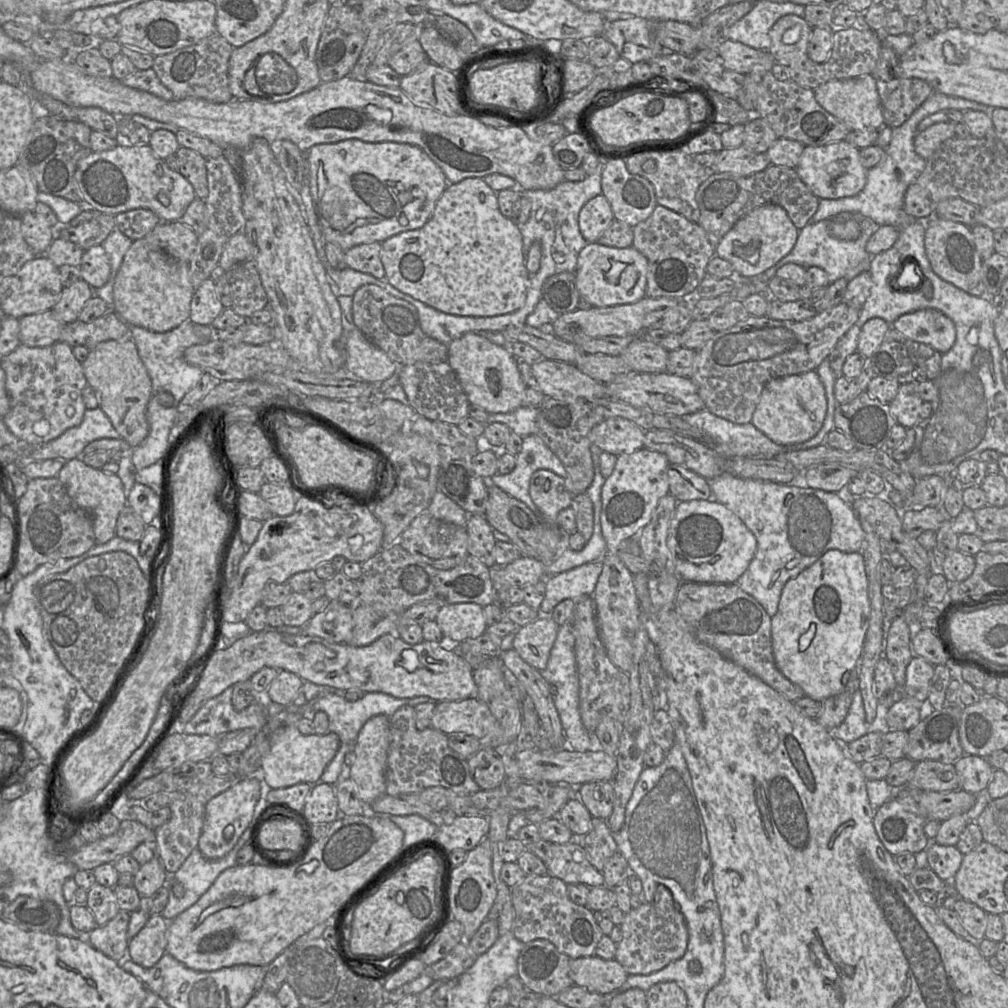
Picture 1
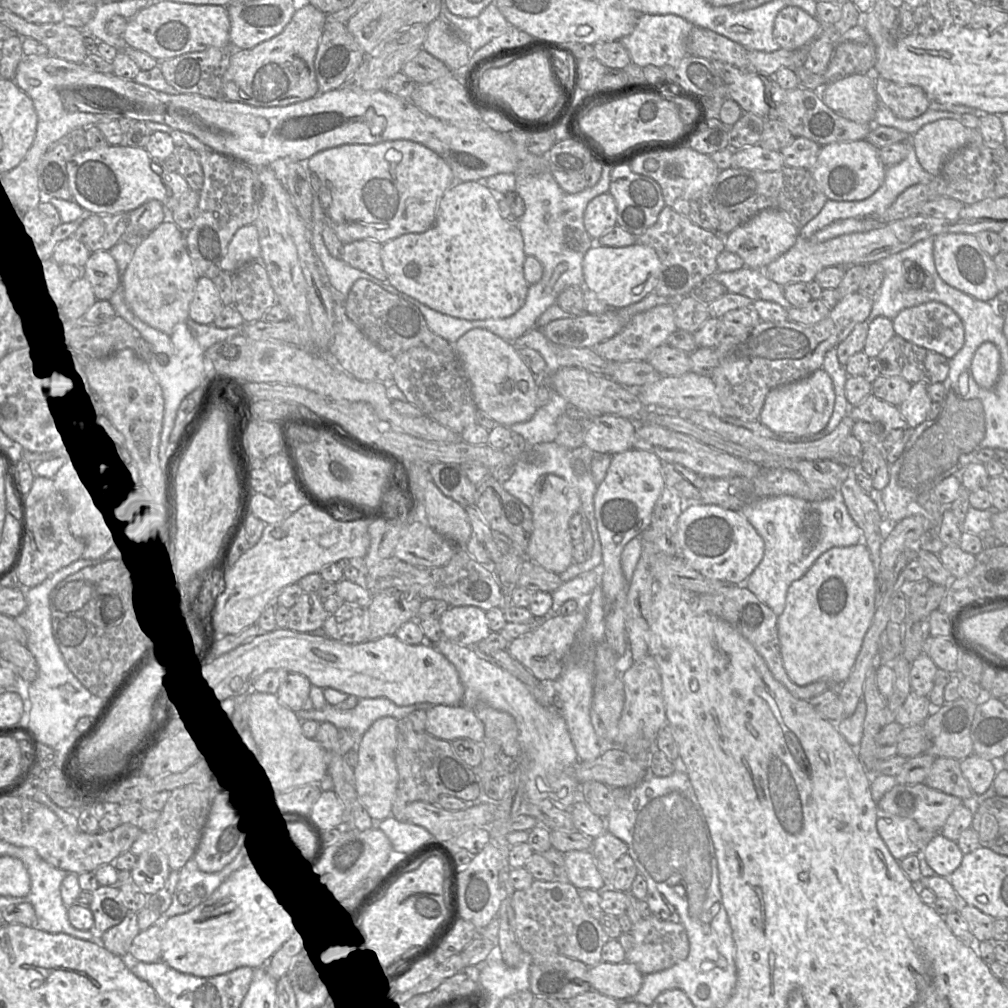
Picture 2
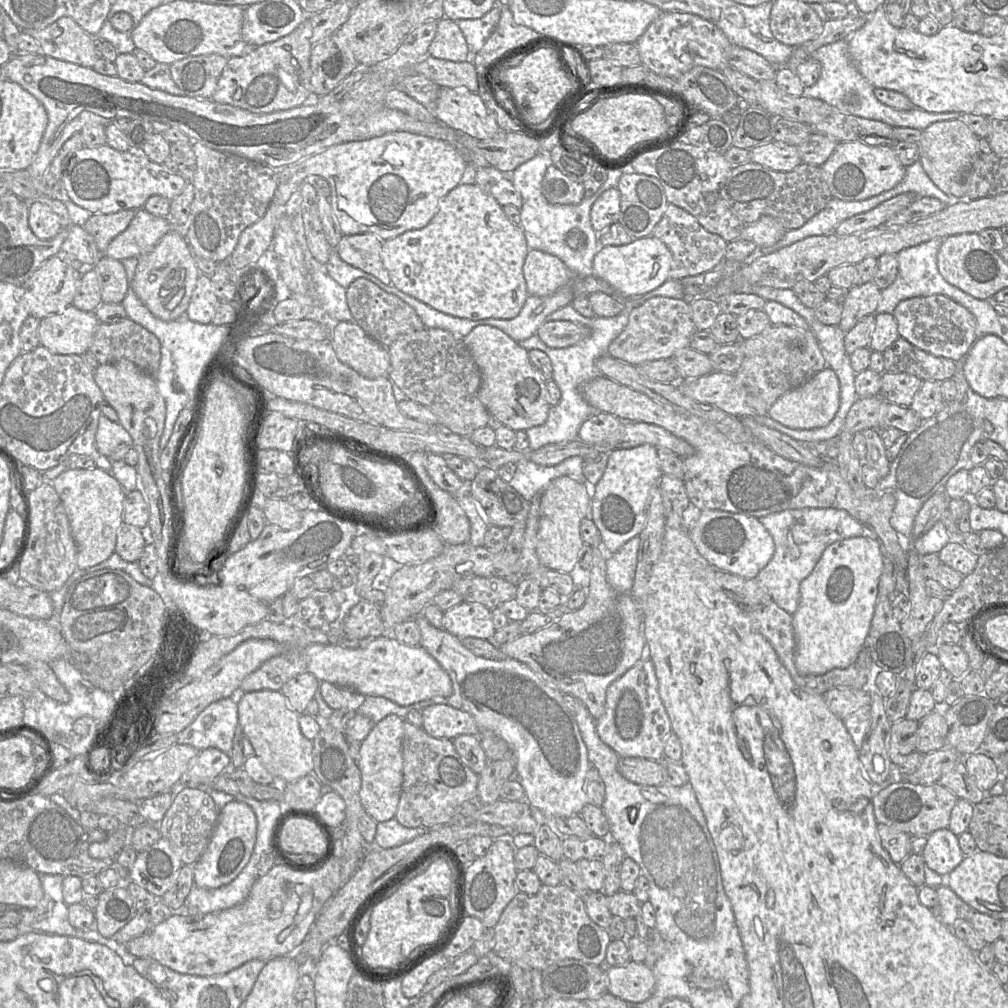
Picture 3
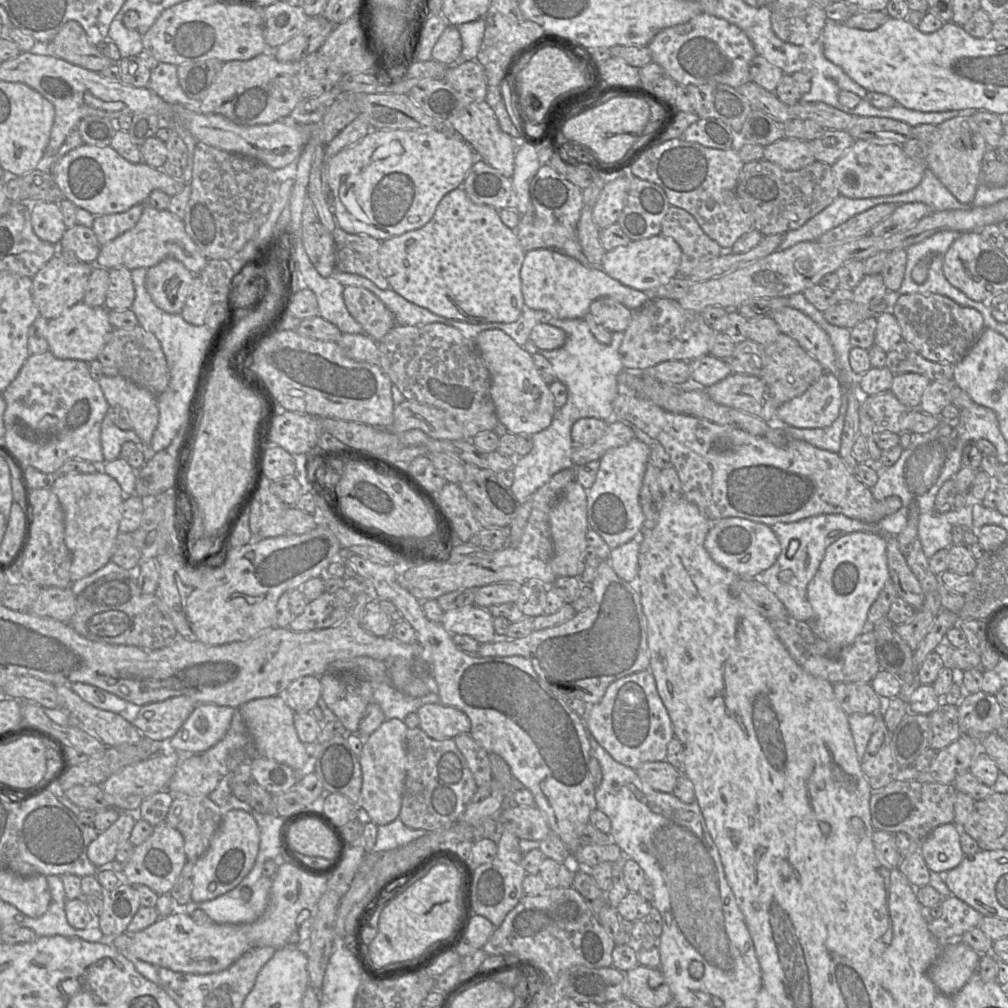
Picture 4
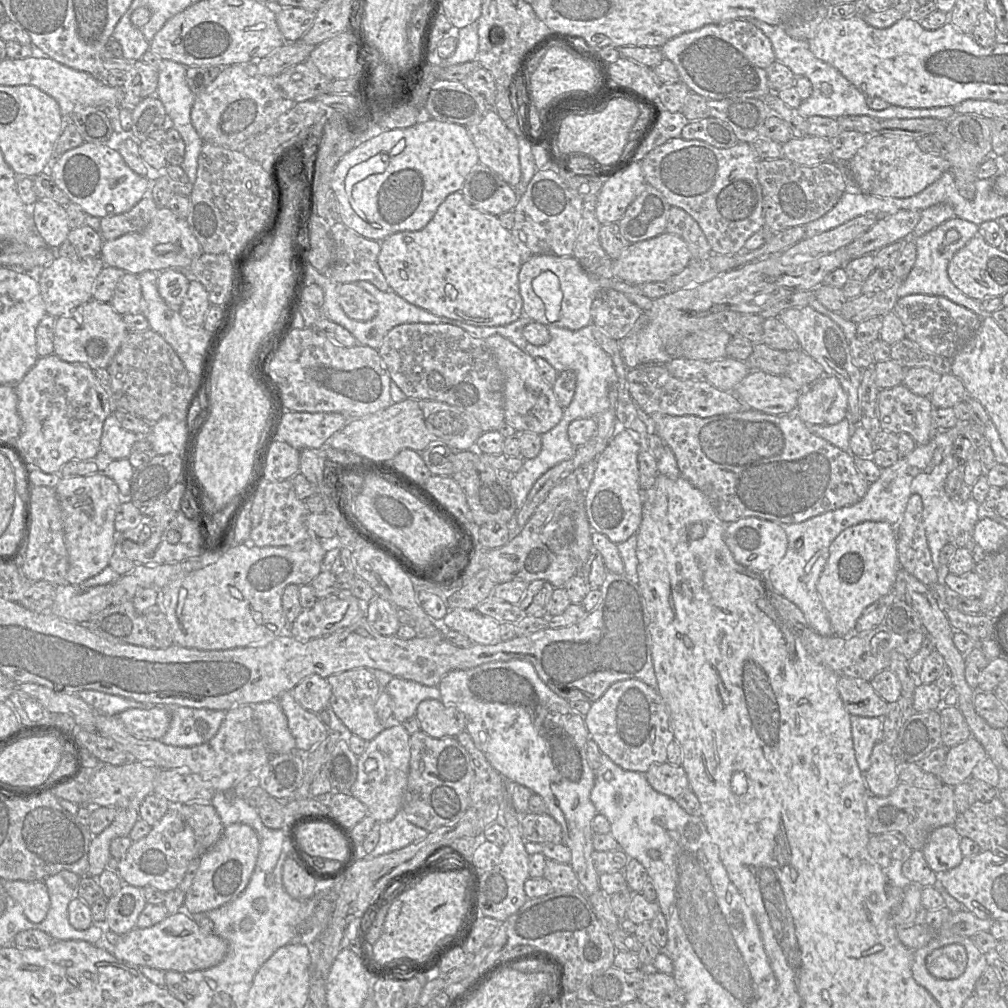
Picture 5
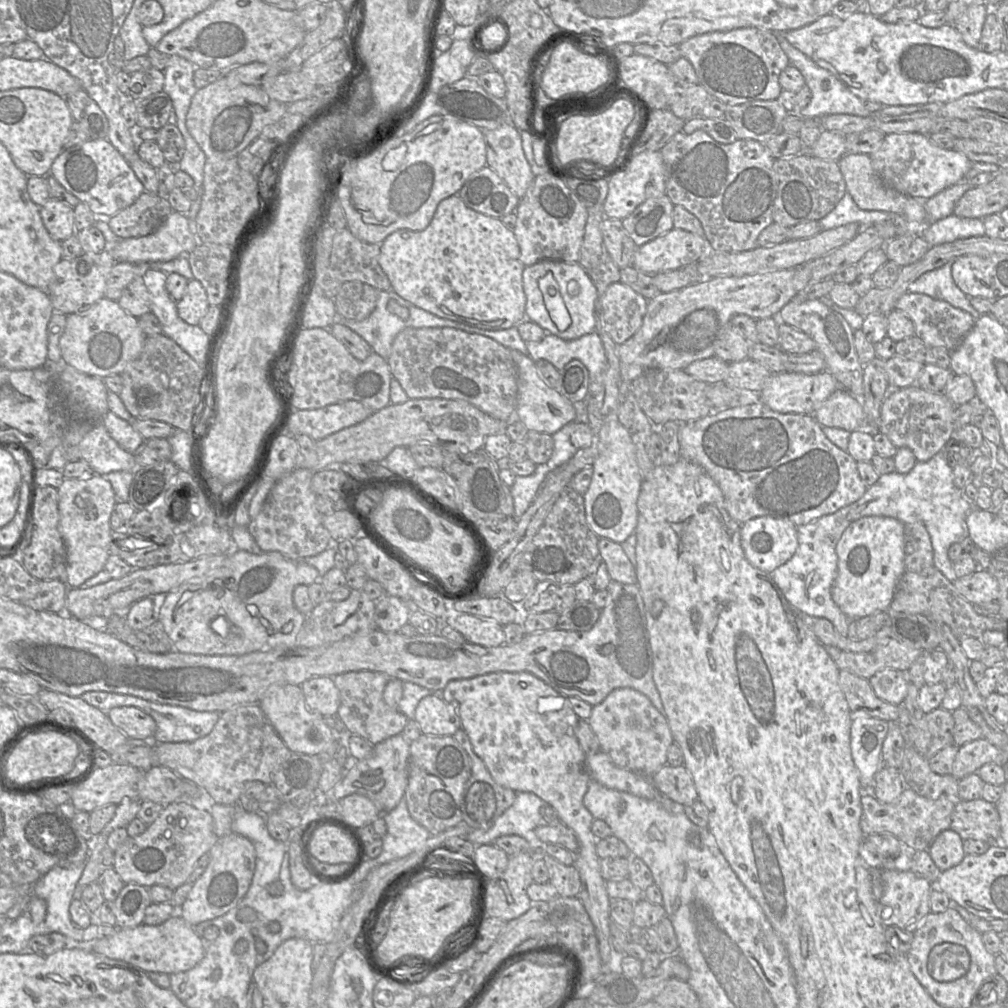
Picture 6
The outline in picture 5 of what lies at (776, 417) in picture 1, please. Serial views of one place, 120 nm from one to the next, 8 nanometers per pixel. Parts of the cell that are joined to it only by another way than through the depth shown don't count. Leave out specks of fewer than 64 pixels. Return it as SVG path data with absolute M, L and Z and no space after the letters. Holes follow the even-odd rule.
M824 376L805 388L793 413L805 424L835 425L848 417L848 398L834 376Z

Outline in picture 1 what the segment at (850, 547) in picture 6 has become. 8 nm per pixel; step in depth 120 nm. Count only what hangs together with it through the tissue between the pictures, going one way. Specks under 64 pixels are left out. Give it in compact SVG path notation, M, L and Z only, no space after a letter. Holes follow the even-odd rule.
M827 551L783 588L778 611L771 619L777 668L814 700L823 701L841 693L862 655L869 619L870 599L862 552Z

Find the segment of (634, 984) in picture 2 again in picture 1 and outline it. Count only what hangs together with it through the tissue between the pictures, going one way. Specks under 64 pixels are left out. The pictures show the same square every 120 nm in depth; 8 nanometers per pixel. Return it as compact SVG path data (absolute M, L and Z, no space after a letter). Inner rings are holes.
M596 955L570 960L570 977L575 985L608 995L622 986L629 974L615 959L605 960Z

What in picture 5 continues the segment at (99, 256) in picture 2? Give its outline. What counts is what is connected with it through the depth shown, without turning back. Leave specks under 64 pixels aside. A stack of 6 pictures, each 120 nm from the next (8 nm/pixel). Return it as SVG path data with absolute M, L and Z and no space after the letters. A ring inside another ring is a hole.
M125 272L109 302L120 315L141 313L141 285L138 275Z

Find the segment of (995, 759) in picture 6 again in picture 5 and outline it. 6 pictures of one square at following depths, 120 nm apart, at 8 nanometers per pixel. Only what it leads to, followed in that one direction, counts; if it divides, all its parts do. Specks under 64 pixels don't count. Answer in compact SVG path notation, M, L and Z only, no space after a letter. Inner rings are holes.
M974 737L948 749L945 764L939 774L944 785L955 787L972 777L974 767L987 756L984 747Z

